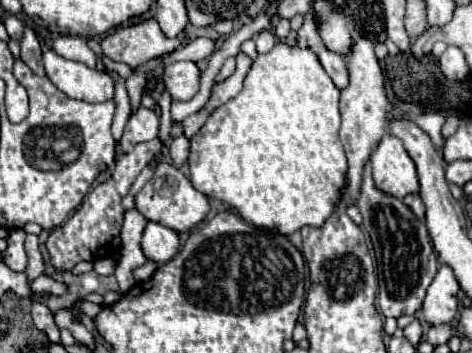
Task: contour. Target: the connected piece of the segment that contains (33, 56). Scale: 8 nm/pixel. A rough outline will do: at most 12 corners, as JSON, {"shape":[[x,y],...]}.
{"shape":[[25,26],[21,60],[39,76],[41,46],[31,26]]}

